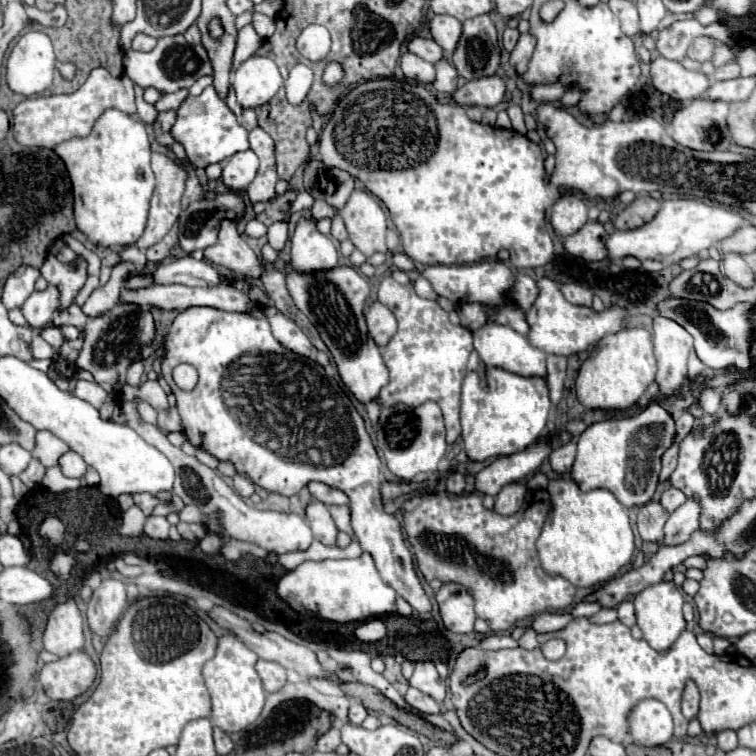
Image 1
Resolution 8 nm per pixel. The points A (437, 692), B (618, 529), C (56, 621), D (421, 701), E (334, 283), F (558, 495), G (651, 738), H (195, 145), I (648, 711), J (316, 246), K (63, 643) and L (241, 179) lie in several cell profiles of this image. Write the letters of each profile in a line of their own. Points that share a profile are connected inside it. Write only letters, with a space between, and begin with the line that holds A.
A
B F
C K
D
E
G I
H
J
L

